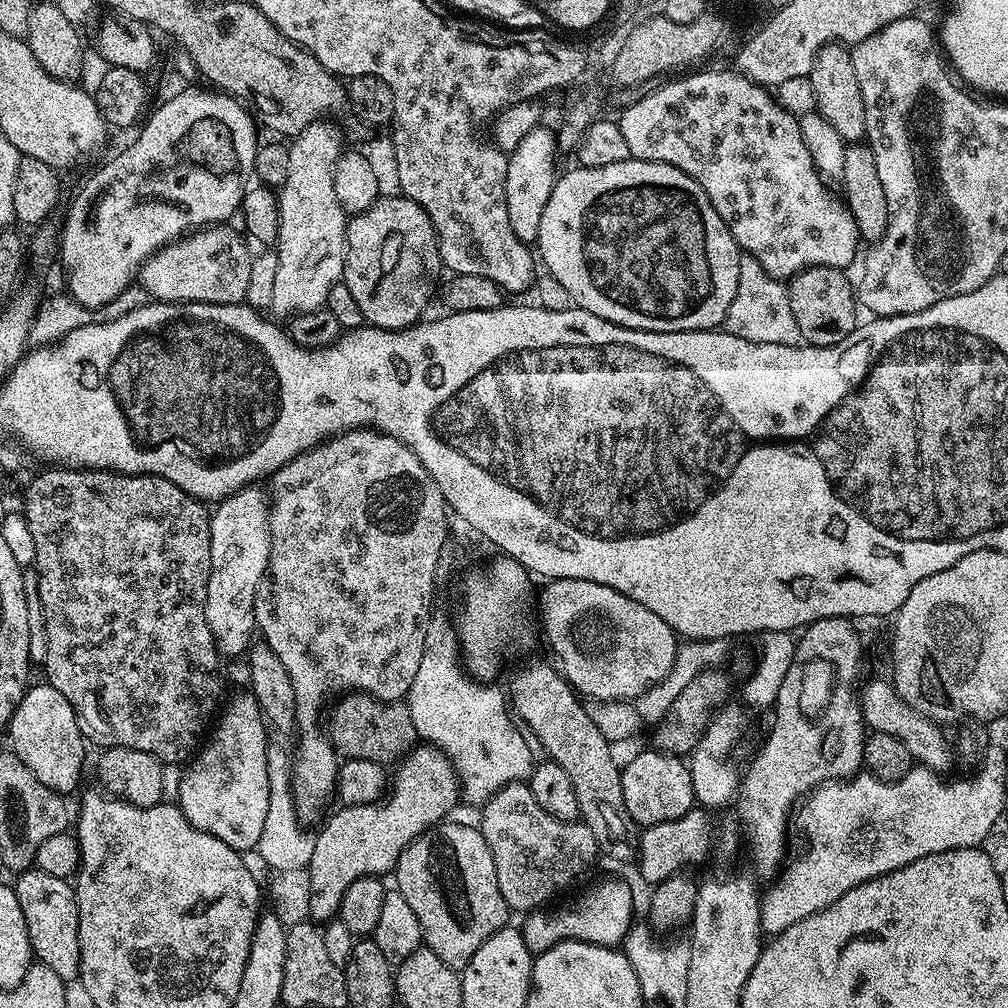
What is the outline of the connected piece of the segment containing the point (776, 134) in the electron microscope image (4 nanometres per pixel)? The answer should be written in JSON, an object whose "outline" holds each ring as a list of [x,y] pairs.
{"outline":[[[692,70],[679,78],[669,79],[667,82],[664,82],[669,82],[669,84],[664,84],[661,88],[654,89],[649,96],[648,93],[641,95],[639,100],[635,100],[633,104],[629,104],[623,109],[624,113],[618,116],[618,123],[622,134],[626,137],[626,142],[630,145],[632,157],[638,160],[653,160],[659,164],[669,164],[678,170],[682,170],[682,174],[694,178],[694,182],[698,182],[698,186],[702,186],[706,198],[710,198],[714,210],[718,210],[722,222],[726,222],[726,226],[730,230],[734,242],[740,247],[741,253],[752,255],[761,264],[762,270],[774,279],[781,282],[787,281],[789,278],[797,276],[804,268],[809,268],[810,266],[851,269],[850,266],[855,260],[857,263],[858,253],[862,248],[860,231],[854,222],[854,218],[848,213],[847,207],[839,199],[836,201],[832,197],[832,192],[828,189],[831,187],[829,187],[824,177],[820,175],[820,171],[814,166],[814,162],[810,158],[810,150],[806,150],[806,142],[802,142],[799,119],[780,107],[769,89],[756,84],[753,80],[747,80],[746,77],[735,70],[729,70],[729,72],[700,71],[704,70]]]}

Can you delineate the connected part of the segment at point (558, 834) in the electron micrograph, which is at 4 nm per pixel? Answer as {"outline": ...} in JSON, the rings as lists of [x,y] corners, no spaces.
{"outline":[[[527,783],[502,785],[488,797],[479,812],[478,827],[482,838],[486,838],[486,846],[490,846],[490,854],[494,854],[494,870],[498,870],[498,890],[502,890],[502,898],[513,913],[529,914],[543,909],[547,900],[554,899],[559,892],[578,883],[591,870],[596,856],[601,855],[594,834],[590,834],[590,826],[576,820],[559,820],[546,814],[546,810],[538,806]]]}

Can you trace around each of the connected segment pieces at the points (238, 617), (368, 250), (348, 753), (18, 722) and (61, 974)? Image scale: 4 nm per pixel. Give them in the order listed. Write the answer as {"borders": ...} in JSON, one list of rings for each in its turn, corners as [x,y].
{"borders":[[[[249,486],[219,501],[210,512],[210,582],[204,609],[216,647],[224,658],[240,655],[243,657],[253,643],[252,632],[254,636],[257,631],[256,598],[268,574],[268,559],[272,549],[269,507],[269,493],[265,489],[263,492],[260,486]]],[[[381,195],[368,209],[349,219],[346,234],[348,253],[344,259],[342,277],[342,284],[349,288],[354,301],[358,302],[365,321],[371,327],[385,328],[391,332],[411,328],[425,315],[423,312],[427,310],[432,296],[434,300],[437,295],[438,285],[442,280],[440,243],[436,241],[436,231],[430,222],[430,214],[426,214],[426,210],[422,210],[422,206],[418,206],[418,202],[414,202],[409,196],[395,195]]],[[[353,690],[341,695],[331,708],[332,721],[329,724],[327,721],[326,735],[331,740],[337,757],[344,760],[369,760],[392,766],[417,747],[418,737],[413,719],[404,702],[377,700],[366,692]]],[[[46,682],[33,683],[27,689],[22,702],[12,714],[6,729],[12,735],[11,751],[50,790],[69,794],[80,784],[80,775],[84,772],[84,748],[86,741],[80,732],[80,723],[76,721],[74,710],[54,686]]],[[[25,868],[15,877],[14,887],[22,918],[26,918],[26,934],[30,938],[33,957],[50,966],[58,978],[72,982],[80,974],[80,947],[78,946],[78,902],[76,889],[68,880],[54,878],[41,868]]]]}

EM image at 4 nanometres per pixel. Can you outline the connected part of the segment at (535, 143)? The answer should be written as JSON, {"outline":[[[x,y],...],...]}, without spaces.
{"outline":[[[547,126],[530,130],[522,142],[511,152],[506,170],[506,214],[510,218],[510,230],[518,234],[524,244],[535,245],[538,238],[538,225],[542,222],[542,210],[550,198],[558,179],[556,172],[556,152],[558,136]]]}

